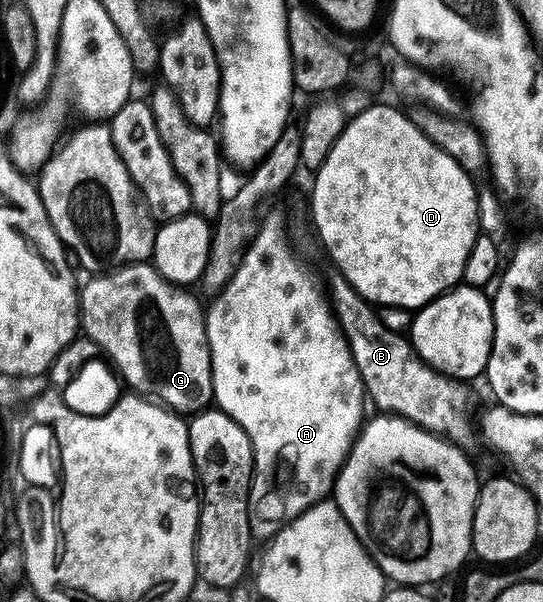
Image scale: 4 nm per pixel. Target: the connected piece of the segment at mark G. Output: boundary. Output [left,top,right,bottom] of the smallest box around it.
[79,262,213,417]

